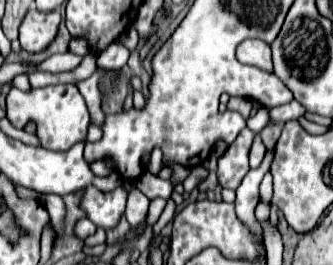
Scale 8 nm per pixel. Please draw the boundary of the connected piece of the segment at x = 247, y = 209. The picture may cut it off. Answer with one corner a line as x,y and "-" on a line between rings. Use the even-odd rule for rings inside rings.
274,148
266,150
266,156
264,156
262,164
260,164
256,170
250,170
250,172
244,176
242,184
236,188
236,202
234,202
234,204
236,204
236,214
242,218
244,226
250,228
250,234
254,234
254,238
256,238
258,242
262,242
264,236
262,236
262,226
260,226
260,222
258,222
256,216
254,216
254,208
256,208
256,204
260,202
258,184
260,184
262,176
270,170
272,158
274,158

